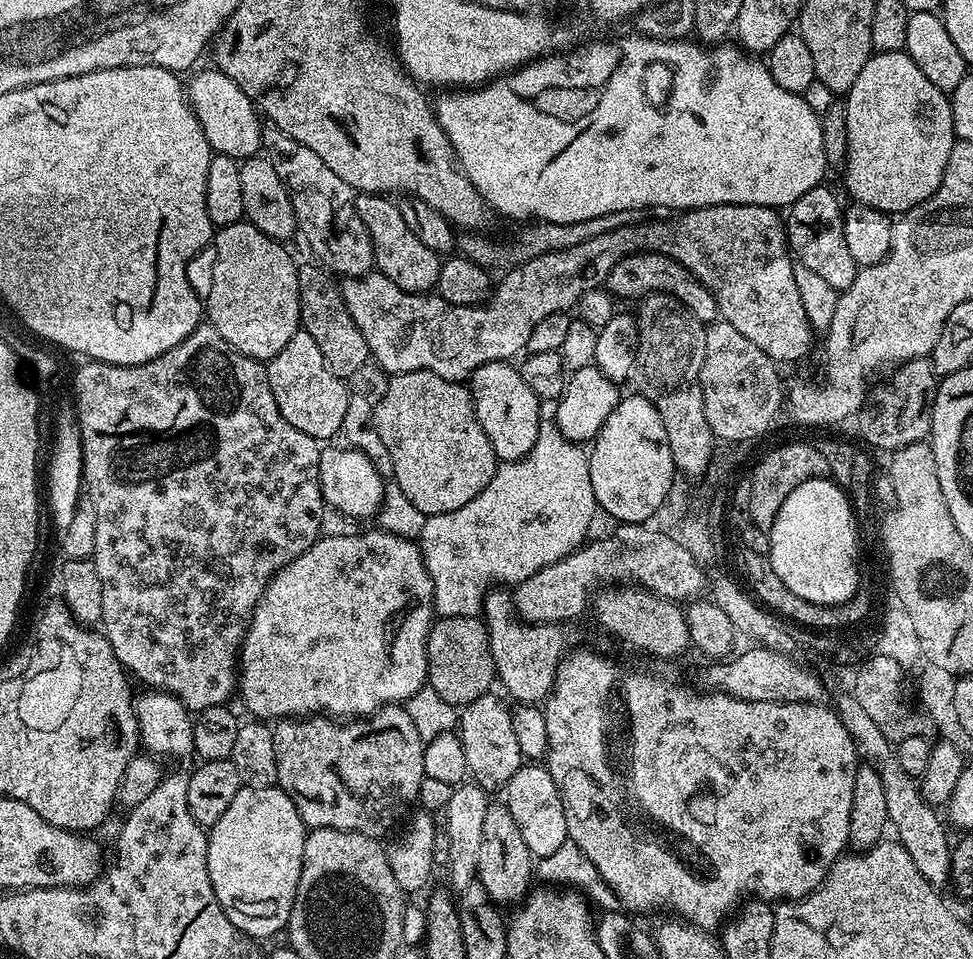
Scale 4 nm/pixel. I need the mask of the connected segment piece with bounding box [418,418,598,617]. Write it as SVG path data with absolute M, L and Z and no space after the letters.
M541 419L538 438L534 442L530 454L526 454L521 460L503 461L497 467L494 478L490 478L486 490L482 490L482 494L478 494L478 498L470 498L470 502L466 502L466 506L462 506L458 510L450 510L446 514L427 517L425 525L422 526L422 532L418 537L418 543L420 545L422 558L426 562L426 570L434 582L432 602L435 611L440 616L472 615L479 617L484 606L484 594L489 589L489 586L493 585L490 583L496 581L502 583L499 584L502 586L515 586L526 582L526 578L530 578L530 574L538 574L538 570L542 570L546 566L550 566L554 562L566 558L571 552L576 551L577 548L581 547L589 539L590 533L588 533L588 527L591 526L592 519L598 516L598 505L594 498L594 486L590 486L588 452L580 448L583 447L579 443L570 441L564 437L562 430L556 425L555 419Z

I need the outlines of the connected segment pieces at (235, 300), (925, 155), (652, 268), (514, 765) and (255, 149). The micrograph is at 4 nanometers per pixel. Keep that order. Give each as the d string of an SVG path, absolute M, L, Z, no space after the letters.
M241 222L219 229L214 236L216 261L212 264L212 285L206 292L206 320L234 350L261 362L273 360L294 338L300 328L300 295L298 294L298 264L292 261L285 245L272 240L250 223Z
M876 52L862 66L858 82L846 94L846 130L848 162L843 169L844 184L851 199L879 212L899 214L926 202L942 182L950 150L956 145L956 131L949 93L938 90L922 70L903 52Z
M637 252L635 256L622 258L622 262L618 262L614 270L610 270L606 287L613 297L621 301L635 301L654 292L665 292L668 296L681 300L690 310L690 314L694 314L694 318L698 318L706 326L713 323L718 316L716 299L714 294L710 294L708 287L697 276L690 274L686 266L661 252Z
M494 694L476 698L462 708L458 716L458 735L466 750L466 766L471 779L485 792L503 789L522 766L522 757L514 735L513 709L507 708Z
M212 66L205 72L198 73L192 81L187 81L186 91L188 103L191 104L202 126L202 134L206 134L206 142L213 153L233 156L243 162L261 151L262 120L258 109L252 99L227 74L220 71L219 67Z

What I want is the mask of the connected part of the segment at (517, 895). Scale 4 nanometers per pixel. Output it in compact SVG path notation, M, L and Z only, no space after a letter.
M489 803L486 819L482 822L482 846L478 846L478 883L486 890L493 904L516 906L527 897L534 881L534 857L526 846L522 833L510 815L507 803Z

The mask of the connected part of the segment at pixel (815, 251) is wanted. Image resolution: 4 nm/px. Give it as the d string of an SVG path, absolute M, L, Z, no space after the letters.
M827 186L806 190L802 198L790 205L786 212L786 235L793 257L799 263L810 266L810 270L815 270L826 282L830 282L830 286L843 290L854 282L858 265L846 247L844 208Z

